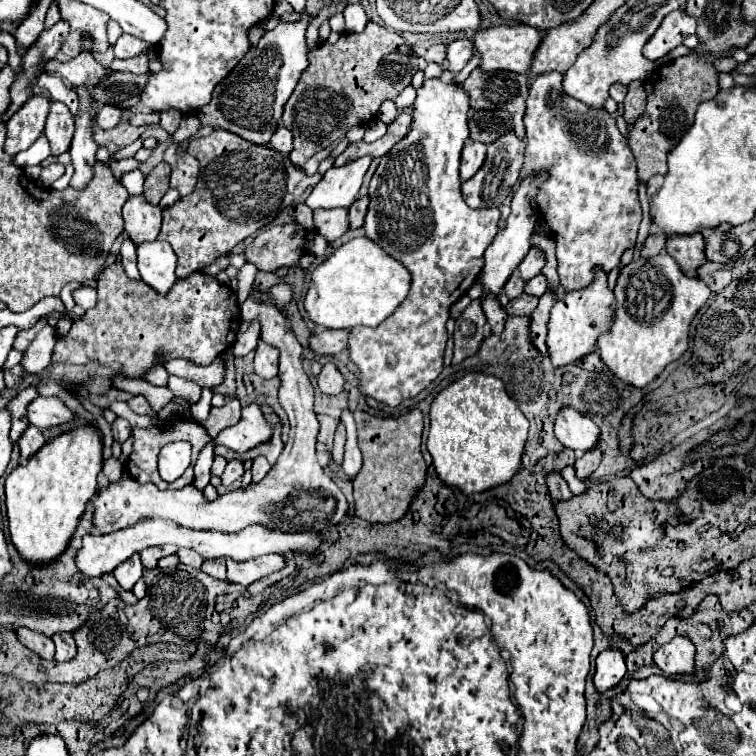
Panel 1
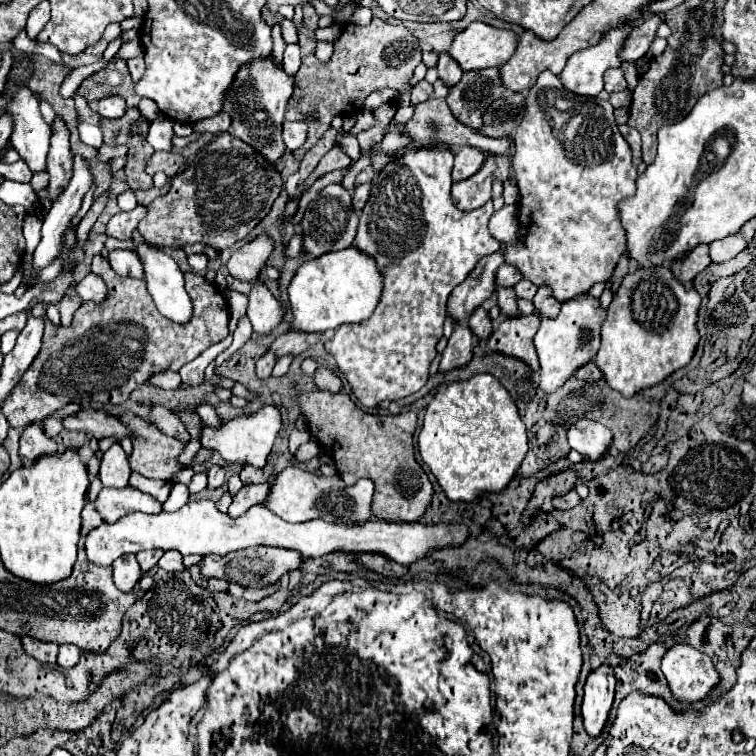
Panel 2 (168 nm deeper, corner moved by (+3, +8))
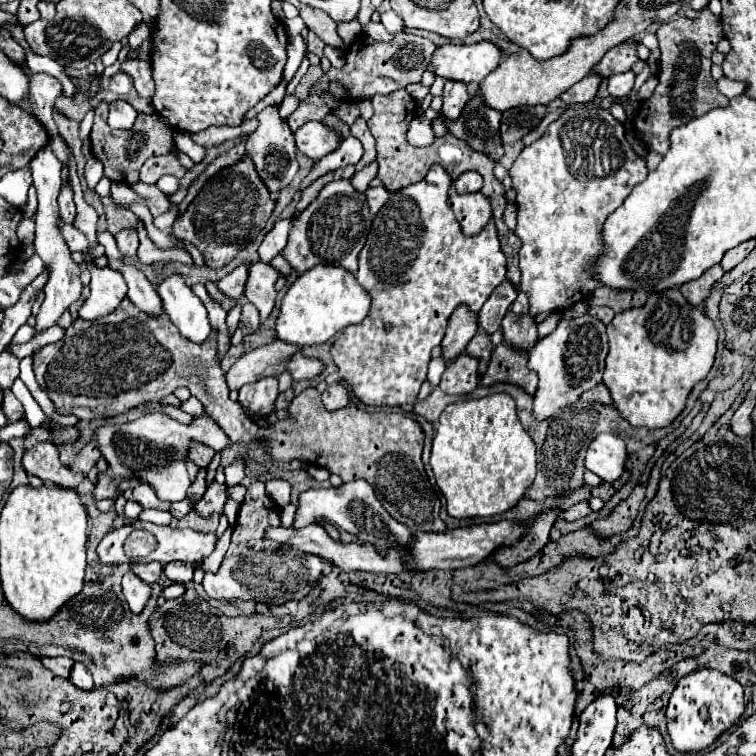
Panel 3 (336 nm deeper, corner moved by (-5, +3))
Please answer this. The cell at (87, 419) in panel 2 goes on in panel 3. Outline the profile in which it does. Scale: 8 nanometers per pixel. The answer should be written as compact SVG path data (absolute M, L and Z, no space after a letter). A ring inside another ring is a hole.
M151 412L135 422L105 424L95 430L95 442L115 476L129 478L133 472L143 482L149 482L161 500L169 502L183 500L187 496L187 488L191 486L184 460L191 441L207 444L216 452L221 452L231 443L211 418L195 418L191 426L183 426L161 412Z

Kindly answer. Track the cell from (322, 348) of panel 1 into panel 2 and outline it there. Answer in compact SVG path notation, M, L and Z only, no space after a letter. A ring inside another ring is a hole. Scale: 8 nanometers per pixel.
M289 329L287 333L277 337L269 345L269 351L273 351L275 357L281 357L281 355L299 355L305 349L309 349L311 345L315 345L315 341L319 337L321 337L319 333L299 333L299 331Z

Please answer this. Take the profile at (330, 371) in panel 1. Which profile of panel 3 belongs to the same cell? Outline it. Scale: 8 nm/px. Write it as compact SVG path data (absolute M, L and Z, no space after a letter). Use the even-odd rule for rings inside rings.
M329 384L323 392L323 404L327 410L339 410L349 404L349 394L341 384Z

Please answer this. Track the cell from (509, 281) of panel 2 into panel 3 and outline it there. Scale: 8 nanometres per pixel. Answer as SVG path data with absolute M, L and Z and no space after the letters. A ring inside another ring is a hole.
M505 280L503 284L499 284L495 288L495 292L489 296L489 300L483 304L481 312L479 312L479 326L487 332L493 334L495 330L501 328L501 320L507 314L507 310L511 308L511 304L515 302L519 290L517 286L513 286L513 282Z

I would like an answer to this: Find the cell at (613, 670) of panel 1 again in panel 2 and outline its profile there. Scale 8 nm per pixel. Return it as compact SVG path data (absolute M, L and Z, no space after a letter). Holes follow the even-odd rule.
M601 665L589 673L581 701L581 717L585 733L595 739L601 735L615 695L615 675L609 665Z

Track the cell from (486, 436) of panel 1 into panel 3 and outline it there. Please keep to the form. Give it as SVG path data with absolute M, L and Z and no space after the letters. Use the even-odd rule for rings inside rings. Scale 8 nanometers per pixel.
M489 394L483 398L471 398L463 402L449 404L437 424L433 450L431 450L431 466L437 478L437 484L447 500L447 512L453 518L473 518L473 516L495 516L513 508L525 494L527 486L533 482L537 472L537 456L535 442L525 432L517 418L515 400L505 394Z

